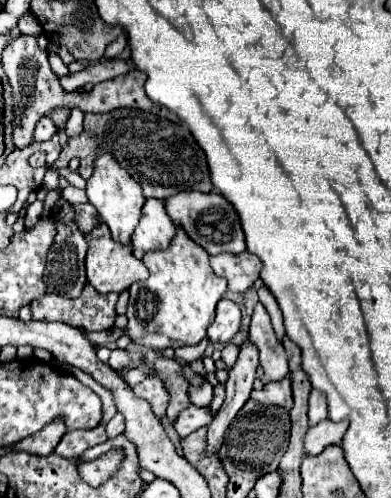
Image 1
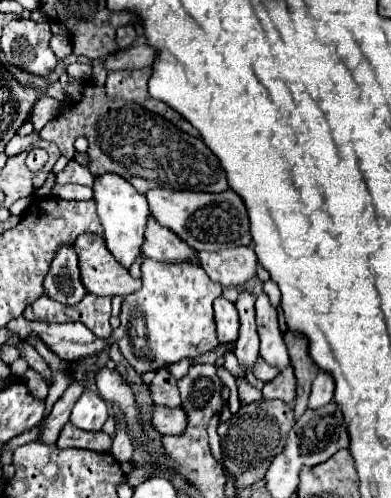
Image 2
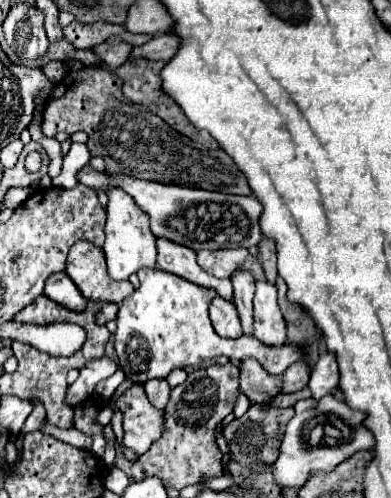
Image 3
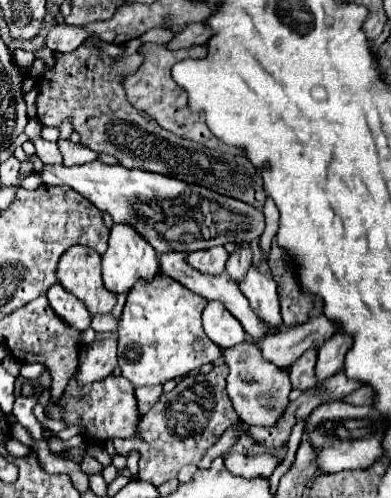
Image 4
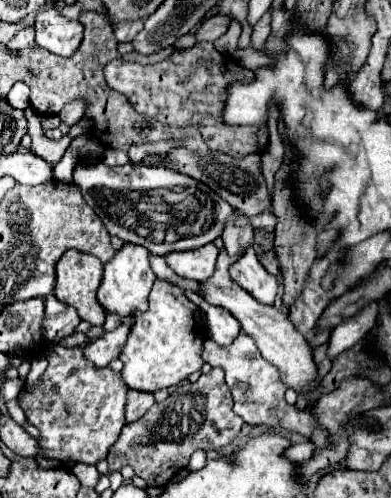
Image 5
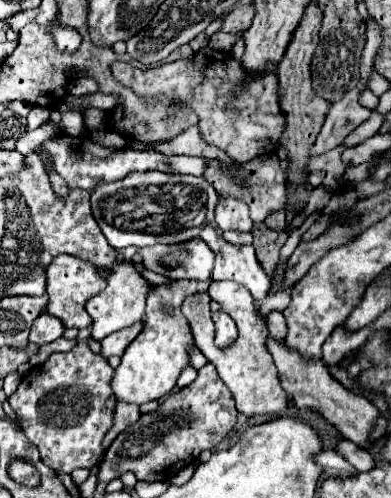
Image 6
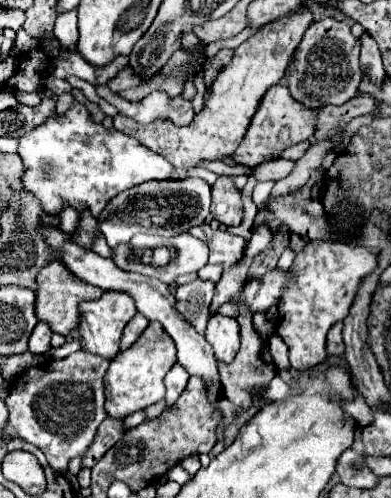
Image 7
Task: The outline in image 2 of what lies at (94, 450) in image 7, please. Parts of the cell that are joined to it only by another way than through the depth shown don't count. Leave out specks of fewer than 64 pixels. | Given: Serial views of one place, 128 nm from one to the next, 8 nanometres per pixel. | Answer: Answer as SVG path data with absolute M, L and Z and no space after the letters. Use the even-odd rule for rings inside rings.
M160 368L156 372L150 388L152 388L152 398L156 404L168 406L168 408L176 408L182 404L178 386L176 386L176 378L168 372L168 368Z

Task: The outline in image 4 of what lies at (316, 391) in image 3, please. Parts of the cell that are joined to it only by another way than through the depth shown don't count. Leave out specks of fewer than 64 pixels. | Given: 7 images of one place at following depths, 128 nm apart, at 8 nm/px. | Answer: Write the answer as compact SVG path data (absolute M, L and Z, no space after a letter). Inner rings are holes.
M334 334L332 340L328 340L320 350L318 350L318 362L316 362L316 382L322 384L324 380L336 376L336 372L342 370L344 356L350 348L350 338L346 334Z

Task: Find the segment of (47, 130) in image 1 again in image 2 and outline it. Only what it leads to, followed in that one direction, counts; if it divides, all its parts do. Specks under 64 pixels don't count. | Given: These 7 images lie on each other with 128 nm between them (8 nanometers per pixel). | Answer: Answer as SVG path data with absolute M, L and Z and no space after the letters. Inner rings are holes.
M32 132L32 134L28 134L28 136L14 136L8 144L6 144L6 156L12 156L12 154L18 154L18 152L24 152L24 150L28 150L34 142L38 142L40 140L40 132Z

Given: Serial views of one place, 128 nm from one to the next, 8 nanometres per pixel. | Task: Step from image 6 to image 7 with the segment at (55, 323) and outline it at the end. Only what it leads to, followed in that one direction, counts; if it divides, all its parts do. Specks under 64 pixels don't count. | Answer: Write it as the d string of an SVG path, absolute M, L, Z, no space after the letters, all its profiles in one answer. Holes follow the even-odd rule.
M38 322L32 336L30 336L30 352L32 354L46 354L52 346L50 346L50 338L52 338L52 330L46 322Z

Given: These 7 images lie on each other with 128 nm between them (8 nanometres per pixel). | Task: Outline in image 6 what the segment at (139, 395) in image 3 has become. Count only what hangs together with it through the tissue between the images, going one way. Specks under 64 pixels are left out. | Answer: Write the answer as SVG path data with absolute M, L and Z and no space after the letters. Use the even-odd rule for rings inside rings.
M90 338L78 340L76 346L70 352L54 352L48 356L48 360L36 368L32 368L20 382L18 390L8 398L10 406L14 412L22 418L22 432L26 438L36 444L42 462L58 472L70 474L76 468L92 468L100 464L104 458L102 450L102 440L106 432L114 424L114 408L116 408L116 398L112 392L112 378L114 378L114 368L94 354L90 350Z

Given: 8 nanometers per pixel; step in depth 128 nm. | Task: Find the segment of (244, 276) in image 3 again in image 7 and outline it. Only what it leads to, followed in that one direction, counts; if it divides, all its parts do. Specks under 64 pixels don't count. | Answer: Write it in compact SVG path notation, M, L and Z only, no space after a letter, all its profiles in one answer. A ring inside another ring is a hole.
M220 176L212 184L212 216L224 226L238 226L242 222L244 204L240 198L240 190L234 186L230 178Z

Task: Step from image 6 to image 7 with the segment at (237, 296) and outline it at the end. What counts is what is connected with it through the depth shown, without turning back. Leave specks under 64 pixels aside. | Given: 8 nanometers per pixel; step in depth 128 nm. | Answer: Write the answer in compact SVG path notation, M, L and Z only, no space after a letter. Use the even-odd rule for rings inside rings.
M194 280L192 284L184 284L176 290L176 308L178 308L178 312L200 334L204 334L206 326L208 326L208 312L210 312L208 308L212 304L212 294L214 294L214 284L204 282L204 280ZM242 302L236 304L236 308L238 308L236 320L240 324L240 350L238 350L234 362L230 362L230 364L218 362L218 372L220 372L220 382L224 386L224 396L232 404L236 404L236 406L240 406L240 408L246 410L246 408L254 406L256 400L260 400L258 396L252 394L252 390L254 388L256 390L264 390L264 386L276 376L276 366L274 366L272 358L270 358L270 350L268 350L266 340L252 326L252 318L248 318L248 316L252 316L252 310L246 304L242 304Z

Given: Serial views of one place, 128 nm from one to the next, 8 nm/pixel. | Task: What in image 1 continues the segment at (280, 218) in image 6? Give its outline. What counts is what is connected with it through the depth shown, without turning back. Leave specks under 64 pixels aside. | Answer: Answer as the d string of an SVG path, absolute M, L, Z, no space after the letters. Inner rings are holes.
M184 190L166 200L166 210L168 210L172 222L182 224L186 234L196 244L200 244L210 256L222 254L222 252L238 254L238 252L246 250L246 242L244 242L244 234L242 234L236 210L220 194L216 194L216 192L204 194L197 190Z

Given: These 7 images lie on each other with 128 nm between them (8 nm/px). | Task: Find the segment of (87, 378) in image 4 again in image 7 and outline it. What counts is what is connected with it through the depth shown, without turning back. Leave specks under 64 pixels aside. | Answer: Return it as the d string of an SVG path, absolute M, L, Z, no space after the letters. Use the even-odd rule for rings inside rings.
M136 314L136 316L126 324L126 328L124 328L124 334L122 334L120 344L118 344L118 346L120 346L120 352L124 352L126 348L130 348L130 344L140 338L140 334L146 330L146 326L148 326L148 318L142 316L142 314Z

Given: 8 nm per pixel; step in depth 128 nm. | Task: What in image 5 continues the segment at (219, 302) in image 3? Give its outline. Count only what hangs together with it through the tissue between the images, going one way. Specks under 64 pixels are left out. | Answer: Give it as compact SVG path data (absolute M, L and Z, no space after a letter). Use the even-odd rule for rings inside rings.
M186 290L185 294L188 299L194 300L194 303L200 306L208 338L212 338L220 346L228 346L238 338L240 324L236 324L236 320L232 320L230 312L224 312L224 308L220 308L220 306L208 304L204 298L200 298L191 290Z

